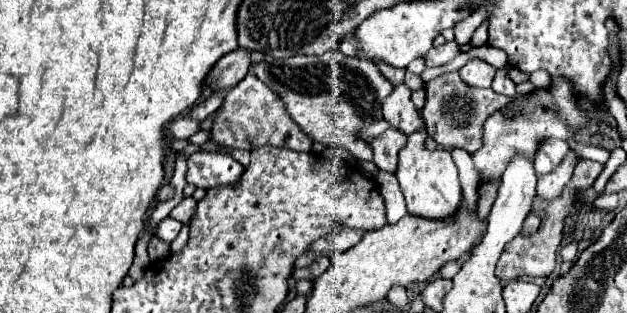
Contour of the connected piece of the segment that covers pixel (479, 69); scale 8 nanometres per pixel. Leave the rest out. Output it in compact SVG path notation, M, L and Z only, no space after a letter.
M470 60L468 64L464 64L460 70L458 70L460 78L470 84L470 86L478 86L478 88L490 88L492 80L494 80L494 74L496 74L496 68L482 62L482 60Z

